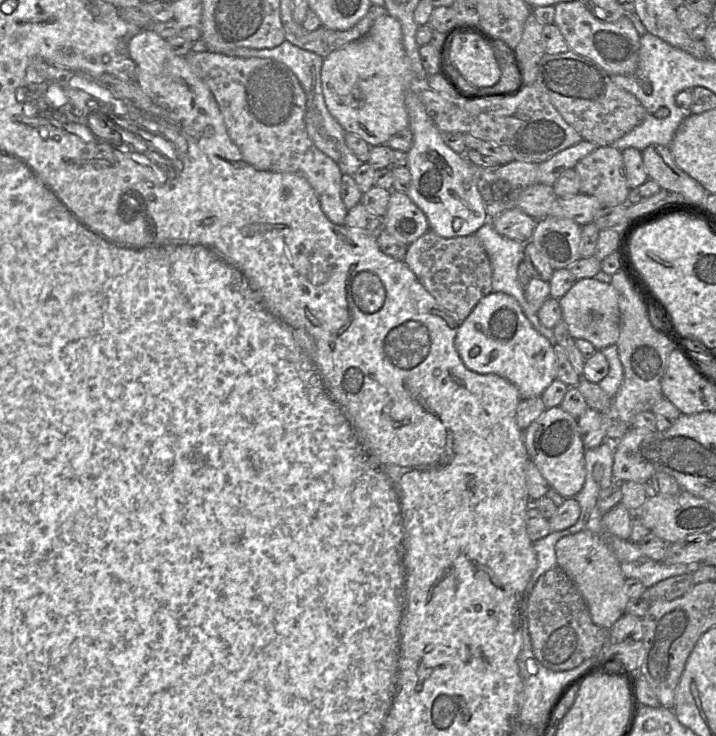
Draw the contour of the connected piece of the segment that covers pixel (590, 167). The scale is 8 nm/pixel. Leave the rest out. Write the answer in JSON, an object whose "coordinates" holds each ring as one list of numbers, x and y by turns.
{"coordinates":[[611,146,597,147,574,167,581,194,596,198,602,207,627,203,627,186,622,151]]}

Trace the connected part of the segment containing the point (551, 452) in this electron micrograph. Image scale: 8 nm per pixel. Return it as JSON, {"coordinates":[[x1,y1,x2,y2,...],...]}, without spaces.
{"coordinates":[[560,406,547,408,542,415,524,430,523,440,529,460,538,468,550,489,555,489,565,498,574,498,583,488,586,476,585,448,579,432,578,420]]}

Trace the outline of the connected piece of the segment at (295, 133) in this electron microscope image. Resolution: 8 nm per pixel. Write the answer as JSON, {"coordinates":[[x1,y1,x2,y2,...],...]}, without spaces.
{"coordinates":[[192,50,189,54,185,56,187,63,189,64,193,73,210,89,212,94,214,95,220,111,223,115,224,122,228,131,228,134,231,140,237,145,241,154,243,155,244,159,255,167,258,170,263,171,275,171,275,172,289,172,289,173,296,173,308,180,311,186,314,188,319,201,321,208,327,218,338,225,345,224,345,218,348,213,348,209,346,208,342,197,341,197,341,179,342,179,342,172,338,166,338,164,319,150,311,140,308,135,305,123,305,113,306,113,306,103,307,97,306,94,298,81,297,77,294,73,284,64,269,58,240,58,240,57,233,57,226,54,220,53,213,53,208,51,194,51]]}

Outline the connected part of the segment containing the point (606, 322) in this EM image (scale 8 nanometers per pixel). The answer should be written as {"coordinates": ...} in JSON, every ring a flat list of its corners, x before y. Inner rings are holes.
{"coordinates":[[596,278,577,279,569,291,558,299,562,321,574,339,585,339,597,350,616,344,620,335,620,309,616,289]]}

